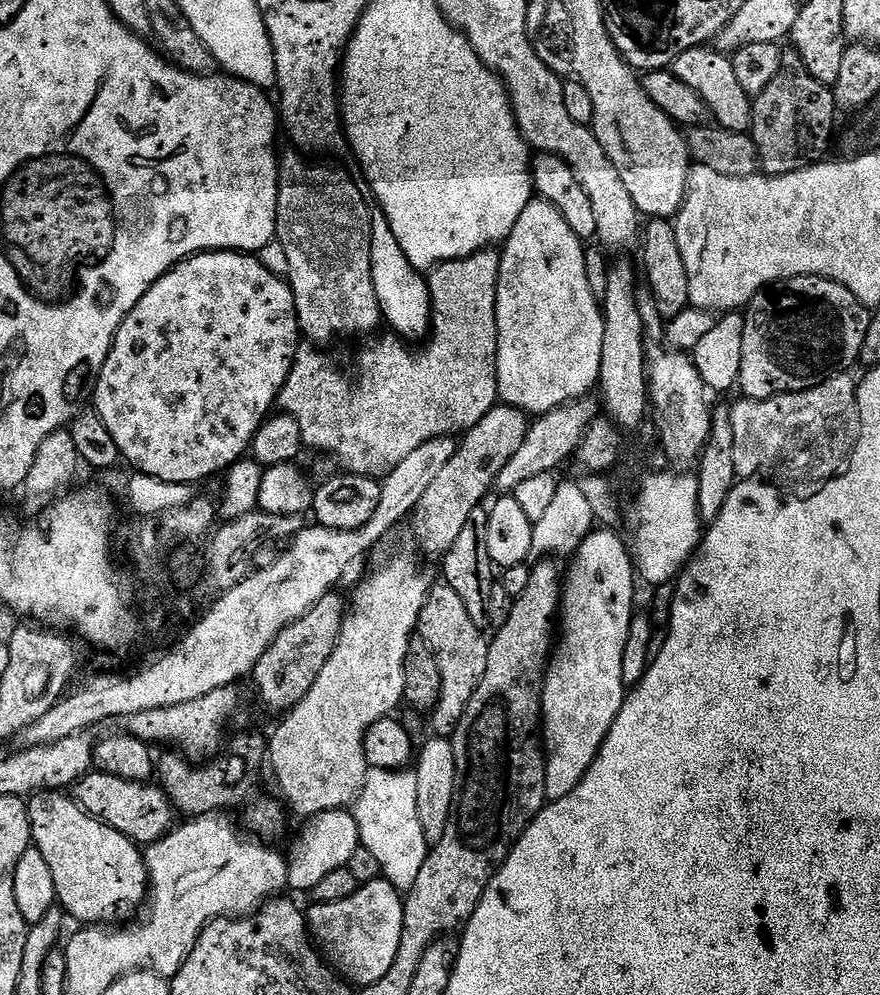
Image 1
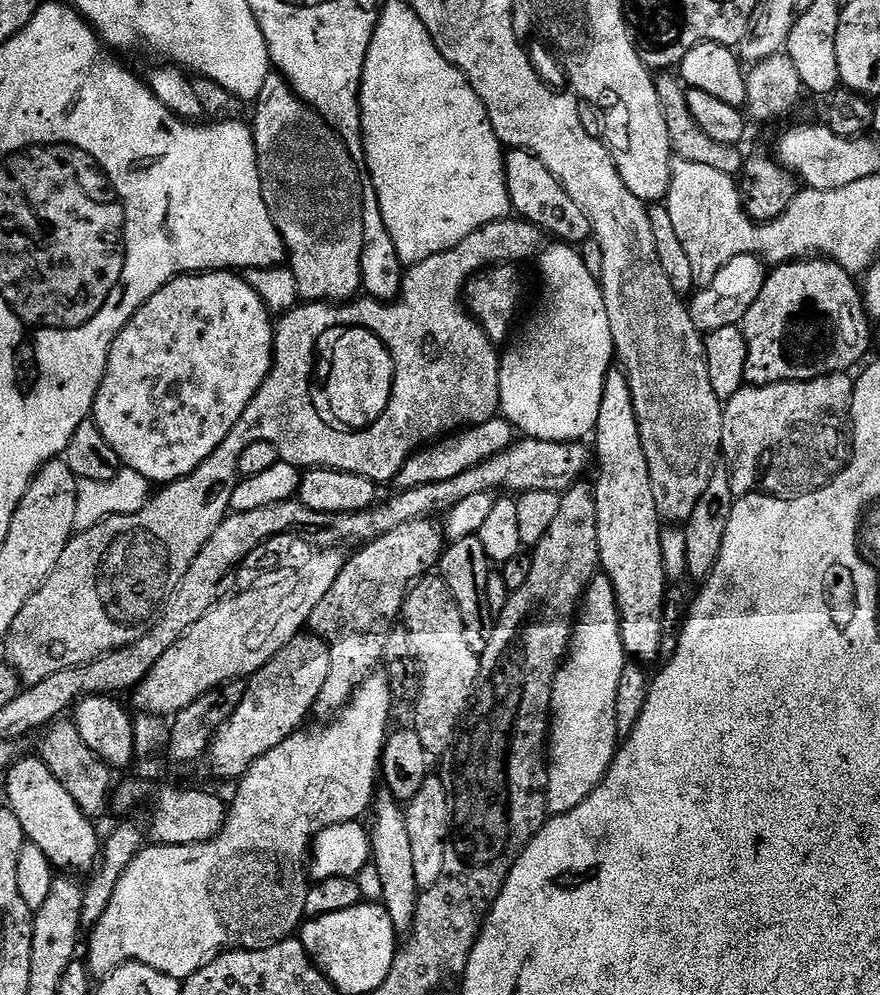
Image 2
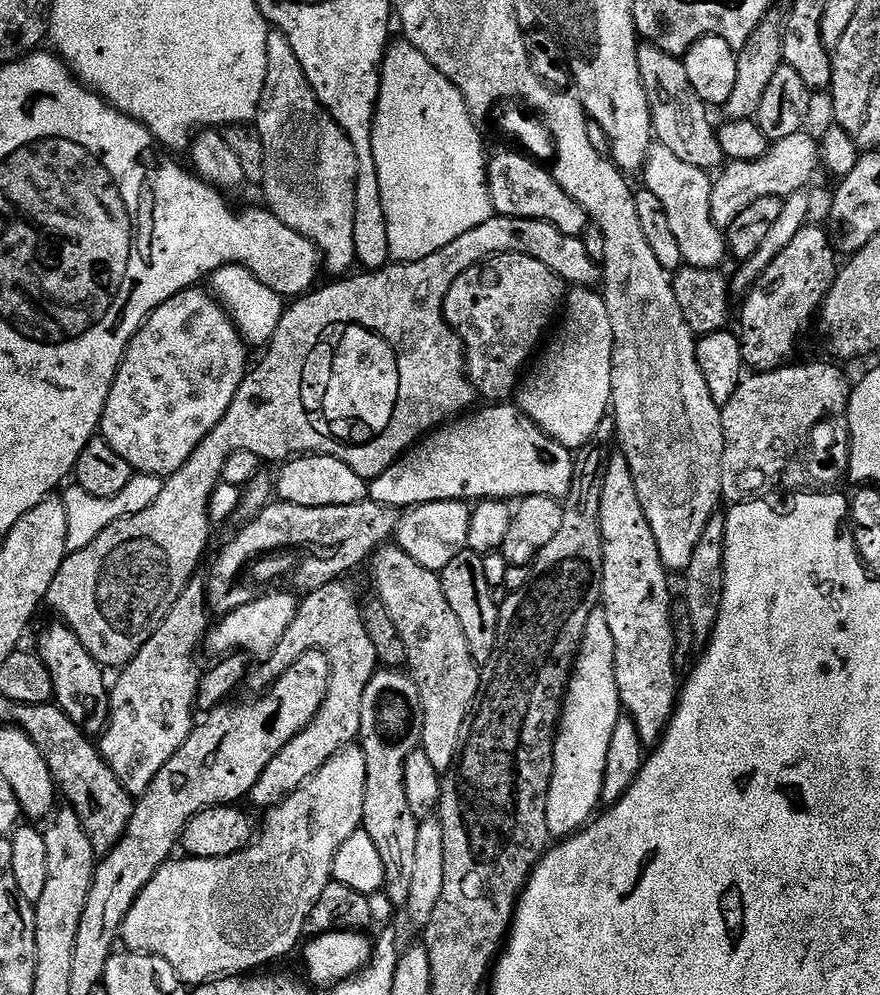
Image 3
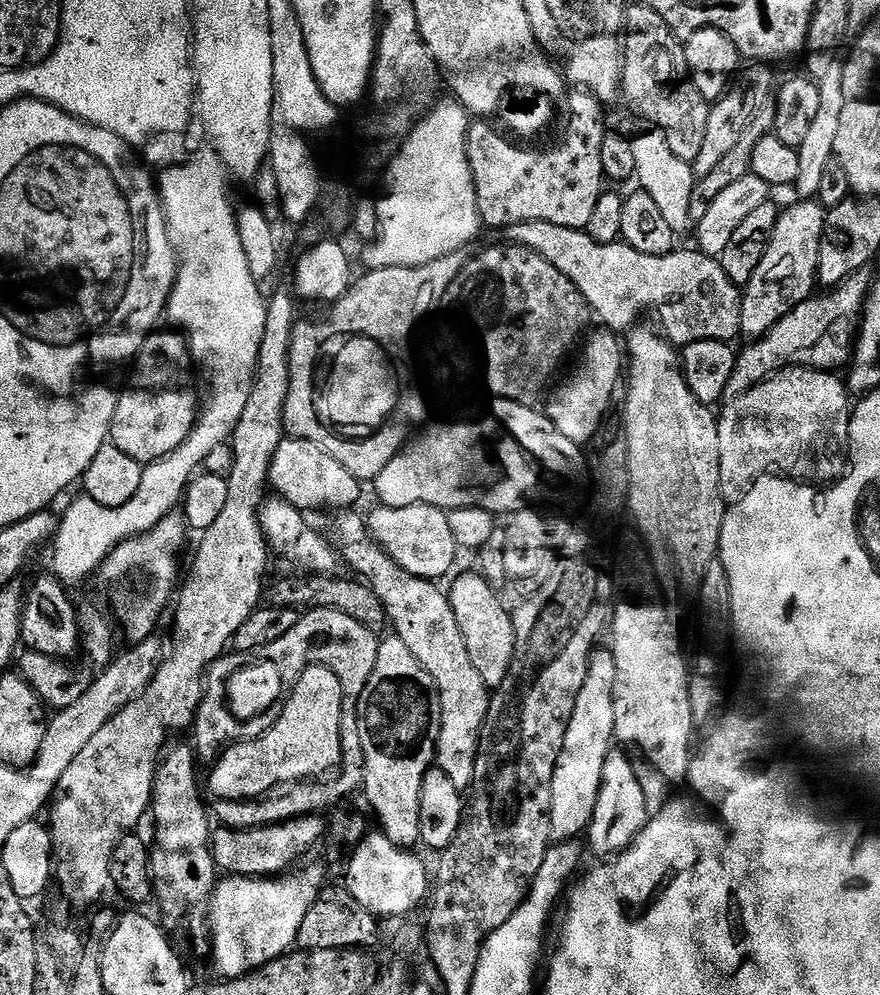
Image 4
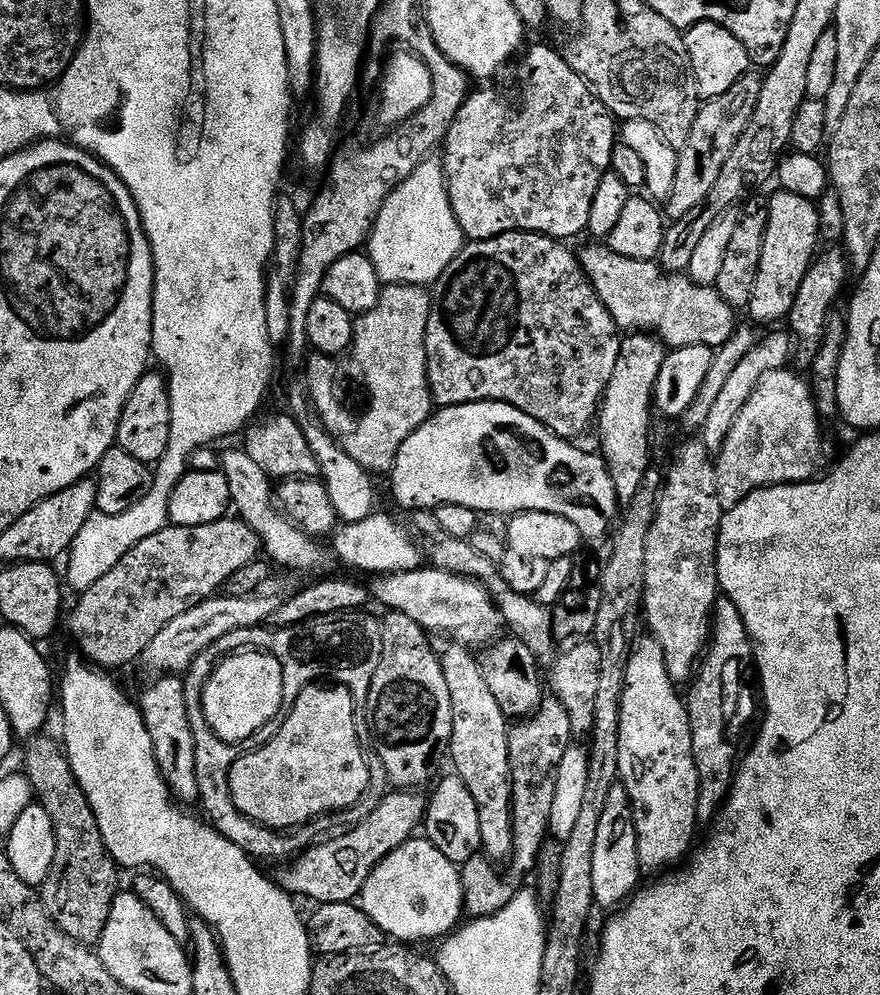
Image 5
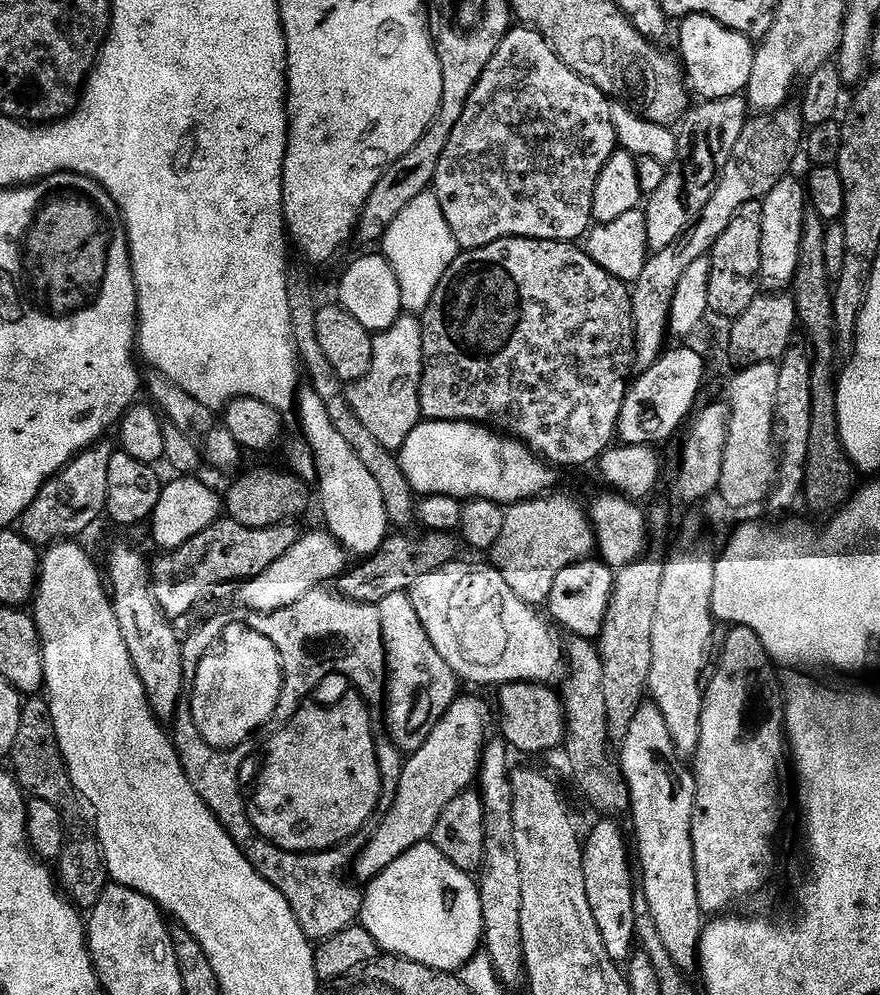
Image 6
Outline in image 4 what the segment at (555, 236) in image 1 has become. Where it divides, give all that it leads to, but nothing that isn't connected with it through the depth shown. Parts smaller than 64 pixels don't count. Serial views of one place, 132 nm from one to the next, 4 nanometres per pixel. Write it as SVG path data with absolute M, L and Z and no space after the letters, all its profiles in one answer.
M593 331L583 341L578 352L580 361L577 362L576 369L564 381L561 379L555 385L556 393L554 388L546 400L546 405L548 404L546 415L556 431L570 438L570 442L581 446L587 445L587 440L595 438L596 431L599 430L600 423L603 422L604 415L612 404L612 395L615 394L616 387L619 384L621 387L622 371L626 366L626 348L621 337L615 332L599 331L596 333Z

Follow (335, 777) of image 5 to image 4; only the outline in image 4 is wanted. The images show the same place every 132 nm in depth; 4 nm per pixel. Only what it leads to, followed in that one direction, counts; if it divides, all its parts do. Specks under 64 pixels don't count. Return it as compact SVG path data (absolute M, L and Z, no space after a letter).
M310 666L298 682L291 685L280 717L269 728L267 725L255 740L228 745L216 757L208 780L206 776L207 791L209 788L216 800L259 800L281 786L308 782L328 774L323 772L335 769L344 759L340 726L343 701L344 691L338 674L326 666Z

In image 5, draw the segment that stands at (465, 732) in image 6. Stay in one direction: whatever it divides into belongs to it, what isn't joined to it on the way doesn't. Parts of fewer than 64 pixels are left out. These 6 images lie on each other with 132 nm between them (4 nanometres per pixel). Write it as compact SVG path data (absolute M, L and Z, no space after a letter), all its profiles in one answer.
M420 790L389 791L374 814L367 816L361 824L349 827L343 836L325 839L325 844L317 843L299 853L287 866L281 867L284 869L278 875L280 887L293 898L305 896L313 900L316 906L334 902L353 903L364 891L373 870L391 852L401 848L421 831L424 816L428 812L428 799Z

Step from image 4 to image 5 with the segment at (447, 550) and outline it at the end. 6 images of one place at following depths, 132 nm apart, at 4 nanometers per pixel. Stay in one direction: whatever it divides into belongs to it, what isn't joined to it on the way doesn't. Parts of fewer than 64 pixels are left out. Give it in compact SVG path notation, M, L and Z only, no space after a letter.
M373 514L362 522L341 523L332 533L330 543L337 558L348 568L357 568L360 572L372 572L371 574L409 572L421 567L422 548L410 535L409 529L405 528L388 516Z

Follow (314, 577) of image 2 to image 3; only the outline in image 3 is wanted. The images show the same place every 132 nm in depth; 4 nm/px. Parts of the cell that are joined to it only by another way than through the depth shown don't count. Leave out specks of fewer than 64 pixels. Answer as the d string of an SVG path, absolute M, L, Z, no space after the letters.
M272 592L269 596L257 595L248 605L223 613L217 619L220 621L211 625L206 637L206 648L216 652L215 654L247 652L252 658L267 658L272 655L278 642L282 642L282 634L290 630L290 622L294 622L297 607L297 597L292 597L288 592Z

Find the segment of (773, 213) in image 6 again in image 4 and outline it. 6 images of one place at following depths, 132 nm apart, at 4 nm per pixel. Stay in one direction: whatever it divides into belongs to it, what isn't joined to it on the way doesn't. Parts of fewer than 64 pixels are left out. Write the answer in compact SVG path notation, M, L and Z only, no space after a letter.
M797 199L795 203L781 211L766 254L762 254L758 270L754 270L754 278L743 285L740 336L749 341L762 339L794 306L812 299L817 291L818 246L822 246L826 210L815 199Z

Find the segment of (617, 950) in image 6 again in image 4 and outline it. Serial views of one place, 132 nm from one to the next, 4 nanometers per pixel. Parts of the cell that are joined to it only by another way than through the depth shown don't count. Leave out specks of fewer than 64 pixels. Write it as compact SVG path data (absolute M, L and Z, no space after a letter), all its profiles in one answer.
M614 746L606 754L606 762L602 762L598 802L586 829L586 844L591 855L593 852L594 855L600 856L596 858L611 858L624 852L641 829L648 824L649 819L646 794L642 794L642 785L638 783L638 774L634 774L632 761L629 760L627 752Z

